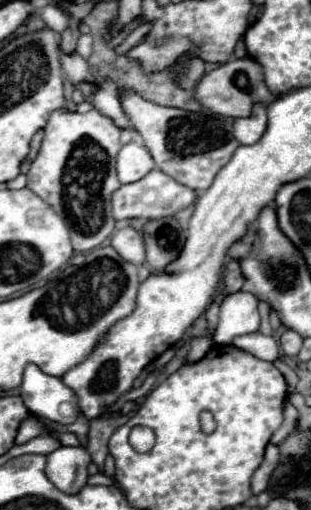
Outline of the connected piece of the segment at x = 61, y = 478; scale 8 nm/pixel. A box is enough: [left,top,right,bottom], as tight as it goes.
[46,446,90,494]

